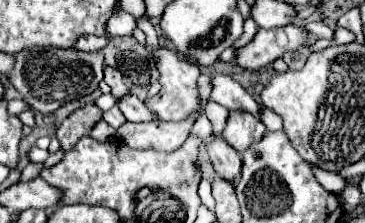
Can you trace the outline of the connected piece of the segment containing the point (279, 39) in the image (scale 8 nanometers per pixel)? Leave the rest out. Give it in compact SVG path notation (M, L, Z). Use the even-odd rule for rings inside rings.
M288 24L276 30L260 28L250 44L238 50L236 64L248 70L260 70L266 64L272 64L284 52L292 50L306 50L314 36L296 24Z

